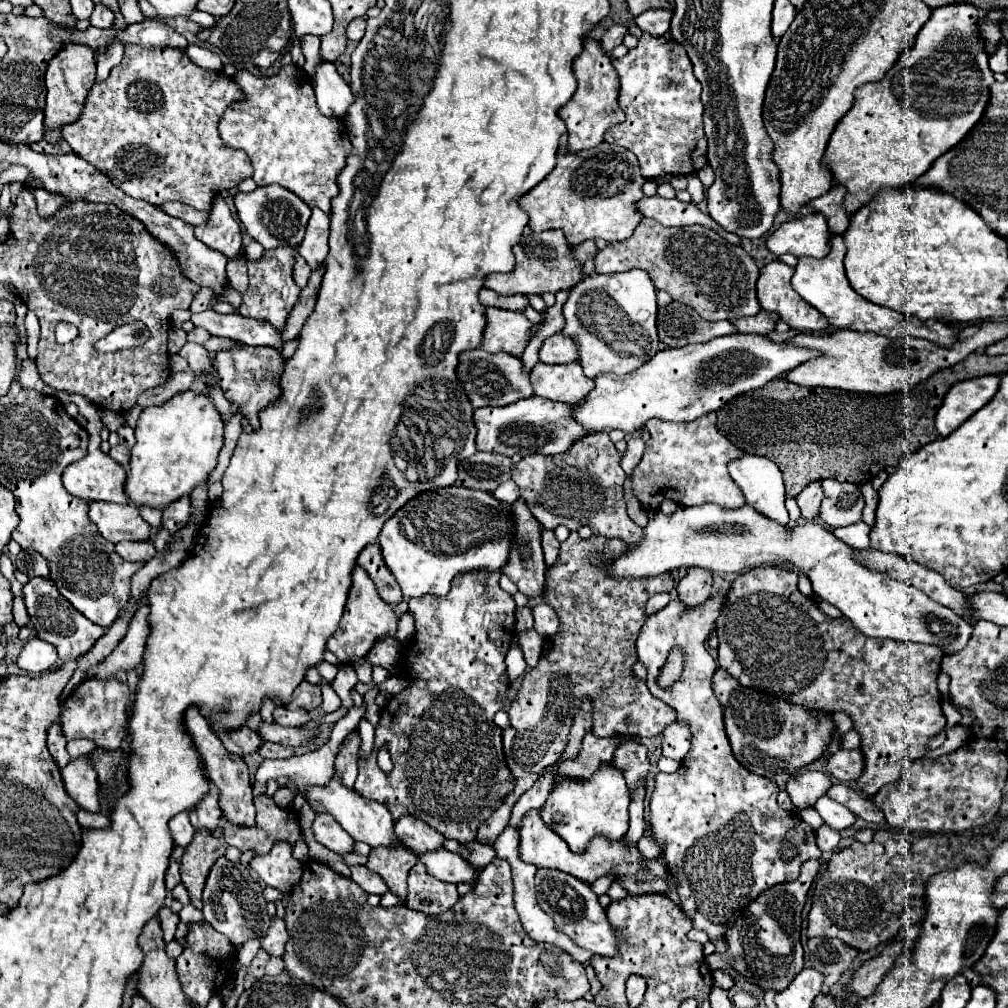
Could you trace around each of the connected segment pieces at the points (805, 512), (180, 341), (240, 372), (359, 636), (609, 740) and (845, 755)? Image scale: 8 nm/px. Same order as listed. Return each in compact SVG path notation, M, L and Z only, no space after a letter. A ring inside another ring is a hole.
M820 482L808 484L796 498L798 506L802 510L802 518L806 518L806 520L816 518L818 510L820 510L820 504L822 504L822 498L824 498L824 490L822 490Z
M172 330L168 336L168 354L170 356L178 354L184 344L186 344L186 332L184 330Z
M238 346L230 350L220 350L214 356L212 366L218 372L218 384L224 390L224 396L228 402L238 406L254 430L258 430L258 412L272 404L280 396L280 376L284 370L284 362L280 358L280 352L268 346Z
M356 566L352 574L352 588L348 594L348 602L340 620L340 630L336 630L334 636L328 640L328 650L334 652L342 664L352 664L356 658L368 656L376 640L386 636L396 636L398 618L400 616L392 610L392 606L384 604L384 600L376 594L376 588L370 576L360 566Z
M586 734L582 742L582 750L574 760L568 760L560 766L558 778L562 776L576 776L576 778L590 778L602 762L612 762L614 750L624 740L624 736L606 736L598 738L596 734Z
M840 748L836 754L828 758L828 772L840 782L856 782L864 772L864 754L860 748L844 750Z

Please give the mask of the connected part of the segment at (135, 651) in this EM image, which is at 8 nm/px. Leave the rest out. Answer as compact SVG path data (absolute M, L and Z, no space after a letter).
M140 606L140 610L134 614L128 634L124 640L118 644L118 648L100 664L92 666L88 670L88 678L98 676L98 678L108 678L116 676L120 670L136 670L142 662L144 654L144 640L148 636L148 606Z

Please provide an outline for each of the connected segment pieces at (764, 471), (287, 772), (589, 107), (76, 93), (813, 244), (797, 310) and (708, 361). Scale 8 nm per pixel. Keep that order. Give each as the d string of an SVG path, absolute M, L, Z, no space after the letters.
M742 454L742 458L738 458L738 460L728 464L728 470L730 470L732 480L740 486L748 506L756 508L760 514L764 514L766 518L778 522L780 526L788 526L790 518L788 518L788 510L784 506L786 494L784 494L782 472L780 472L780 468L774 462L770 462L768 458L754 456L754 454Z
M322 750L306 752L302 756L292 756L288 760L264 760L256 772L256 796L266 792L266 780L270 778L290 778L306 798L306 788L312 786L326 786L334 774L334 760L326 760Z
M584 38L584 50L574 60L574 74L578 78L578 90L574 92L574 98L558 110L558 116L568 126L568 136L570 136L568 150L580 152L598 146L604 140L602 138L604 132L616 126L618 122L624 122L626 116L618 106L618 92L620 92L618 74L612 66L610 56L602 50L602 46L594 38Z
M64 46L48 64L46 72L46 106L44 106L44 130L56 130L66 124L76 122L80 118L84 102L88 98L88 90L94 86L96 80L96 62L94 62L94 50L88 46Z
M808 214L782 224L774 234L766 238L766 246L776 256L794 254L796 258L824 258L830 250L830 238L832 232L828 230L824 216Z
M770 262L760 270L758 302L768 312L778 312L780 318L798 330L826 330L828 320L790 286L794 268L784 262Z
M740 332L712 338L712 342L704 344L666 348L650 362L624 376L600 374L596 378L596 388L578 404L574 418L590 432L610 432L618 428L626 434L644 428L650 418L674 422L696 420L702 414L718 410L730 398L760 388L816 356L820 356L818 350L800 348L788 342L772 342L762 334Z

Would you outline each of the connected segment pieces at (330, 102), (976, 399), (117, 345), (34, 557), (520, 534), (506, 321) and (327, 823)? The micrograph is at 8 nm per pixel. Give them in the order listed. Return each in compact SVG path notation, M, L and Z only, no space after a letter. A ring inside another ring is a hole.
M322 62L316 68L312 76L312 88L316 92L318 108L326 116L342 118L346 116L348 106L354 102L350 86L342 80L342 76L336 72L336 66L330 62Z
M980 376L974 380L964 380L954 384L938 414L936 414L936 430L940 438L950 436L960 424L964 424L974 412L986 406L1000 388L998 376Z
M130 322L130 324L124 324L120 328L114 328L106 338L98 340L94 344L94 348L102 354L118 352L118 350L124 350L124 348L144 344L148 340L148 336L150 336L150 332L142 322Z
M20 550L14 562L16 570L26 576L48 576L48 562L44 556L36 554L36 550Z
M518 498L512 506L512 518L516 518L516 538L512 538L512 554L508 556L508 566L504 566L502 574L506 574L522 594L528 598L542 596L546 588L546 564L542 556L542 546L540 546L540 524L536 518L532 518L526 502Z
M488 308L486 318L488 324L480 348L492 354L506 352L520 358L530 340L534 324L528 322L528 318L524 318L522 312L510 312L500 308Z
M316 814L314 820L314 836L320 844L330 848L336 854L348 854L354 852L354 842L344 834L344 828L330 816L330 814Z

